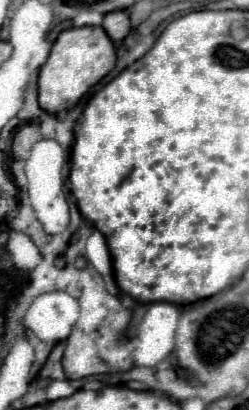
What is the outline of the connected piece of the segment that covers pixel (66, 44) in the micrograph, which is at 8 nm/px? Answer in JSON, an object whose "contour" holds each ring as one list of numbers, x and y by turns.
{"contour":[[84,26,60,32,56,42,52,44,46,64,40,68,38,74,40,108,54,116,62,110,74,108,78,100,114,68,114,60,114,44,110,42,110,38,106,38,102,26]]}

